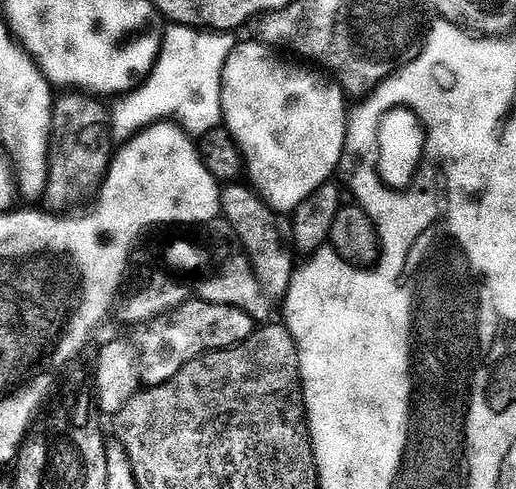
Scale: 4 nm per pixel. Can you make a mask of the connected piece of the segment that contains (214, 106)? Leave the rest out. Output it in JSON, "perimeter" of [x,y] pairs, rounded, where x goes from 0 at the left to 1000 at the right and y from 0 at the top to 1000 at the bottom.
{"perimeter":[[[351,51],[324,53],[298,143],[266,178],[242,188],[231,200],[236,204],[217,219],[219,266],[238,268],[244,280],[252,280],[298,252],[345,239],[337,235],[360,235],[359,249],[370,262],[428,262],[434,252],[430,155],[438,149],[438,127],[457,94],[453,78],[446,67],[417,67]]]}

